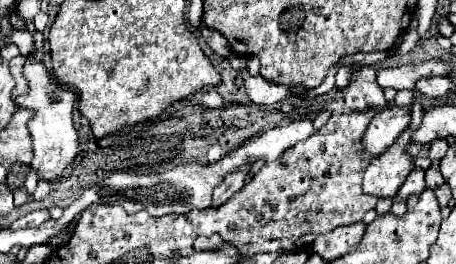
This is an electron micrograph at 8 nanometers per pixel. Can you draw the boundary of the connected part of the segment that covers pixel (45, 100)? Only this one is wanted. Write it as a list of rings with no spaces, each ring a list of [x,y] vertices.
[[[27,59],[25,77],[29,81],[31,91],[29,95],[19,97],[17,103],[35,111],[35,117],[29,121],[29,131],[33,137],[33,153],[35,153],[31,167],[37,171],[41,179],[55,183],[79,153],[79,137],[73,127],[73,113],[71,113],[75,103],[75,93],[69,89],[59,89],[57,83],[51,81],[43,63],[39,63],[37,59]]]

